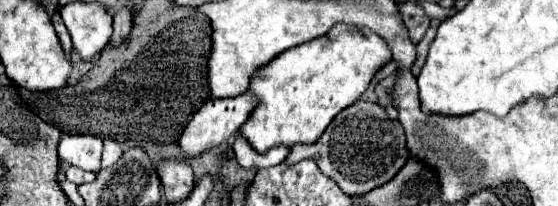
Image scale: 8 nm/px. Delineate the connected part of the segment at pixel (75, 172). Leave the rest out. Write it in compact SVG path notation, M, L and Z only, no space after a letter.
M70 166L70 168L66 170L66 178L68 178L70 182L74 182L76 186L80 186L80 184L92 182L92 180L96 178L96 174L94 174L94 172L84 172L84 170L80 170L80 168Z

